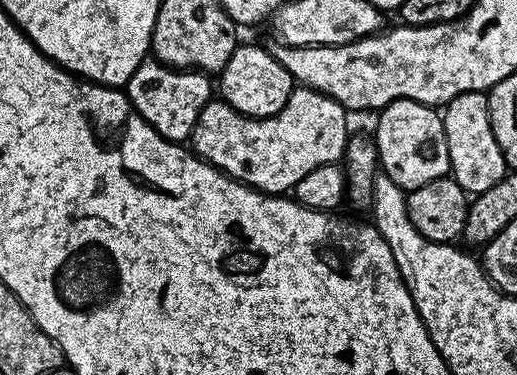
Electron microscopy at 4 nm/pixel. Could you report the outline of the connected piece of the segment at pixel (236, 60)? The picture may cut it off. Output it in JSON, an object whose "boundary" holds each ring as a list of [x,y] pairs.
{"boundary":[[[237,45],[234,56],[230,56],[226,68],[218,75],[219,97],[239,114],[247,114],[249,118],[274,116],[286,104],[293,89],[294,80],[290,72],[286,72],[286,68],[282,68],[282,64],[278,64],[278,60],[274,60],[263,45]]]}

